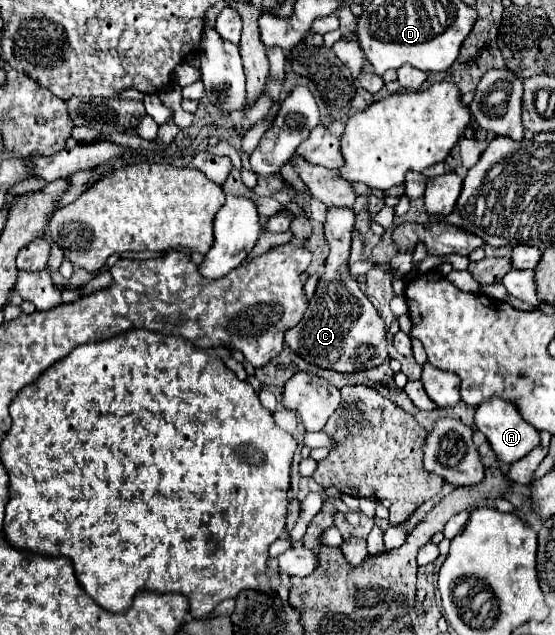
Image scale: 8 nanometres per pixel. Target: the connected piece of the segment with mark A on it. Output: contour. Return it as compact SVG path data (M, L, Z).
M491 397L477 407L475 427L487 437L487 441L491 443L491 449L497 453L497 459L505 465L511 465L511 463L523 459L529 451L533 451L539 445L539 431L535 427L531 427L519 415L519 411L513 403L503 401L501 397Z

